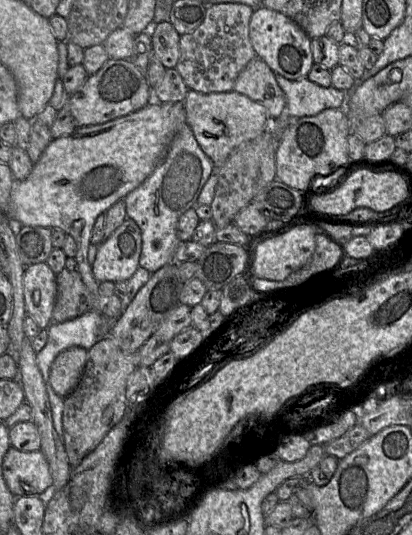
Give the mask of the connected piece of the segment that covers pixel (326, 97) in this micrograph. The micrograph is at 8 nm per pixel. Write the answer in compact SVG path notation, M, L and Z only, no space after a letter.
M278 73L275 78L287 98L285 113L292 118L315 116L328 108L344 109L343 90L322 87L308 78L289 80Z

